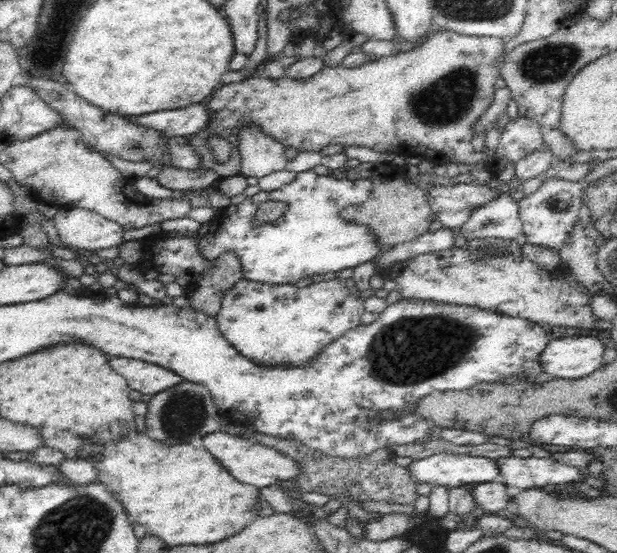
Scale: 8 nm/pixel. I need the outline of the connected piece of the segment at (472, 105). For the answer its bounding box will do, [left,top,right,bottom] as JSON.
[187,29,507,178]

